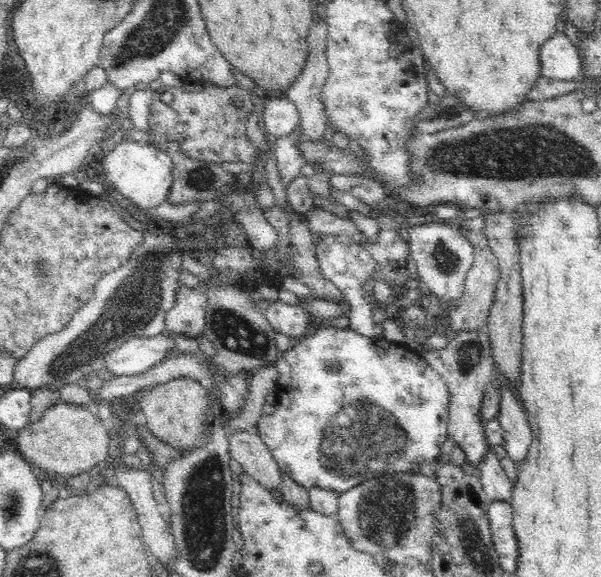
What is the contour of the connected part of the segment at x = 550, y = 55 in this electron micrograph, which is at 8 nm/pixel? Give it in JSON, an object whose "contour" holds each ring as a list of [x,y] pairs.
{"contour":[[[556,33],[552,40],[540,48],[540,74],[546,78],[564,82],[582,76],[582,61],[576,45],[565,33]]]}

